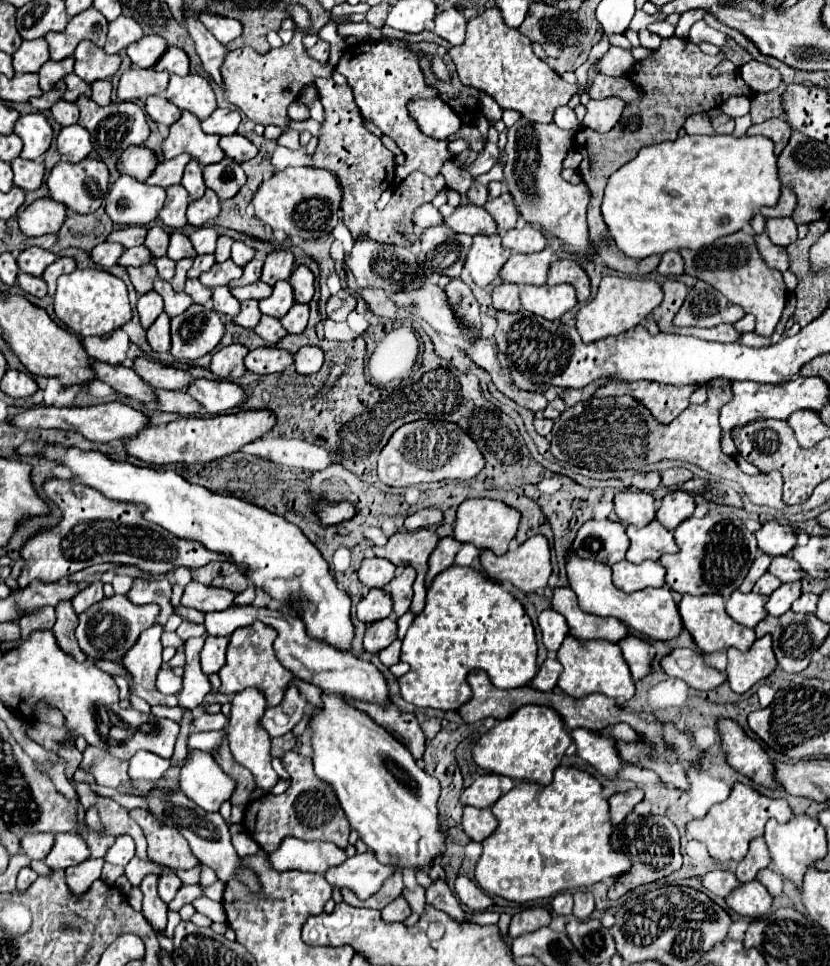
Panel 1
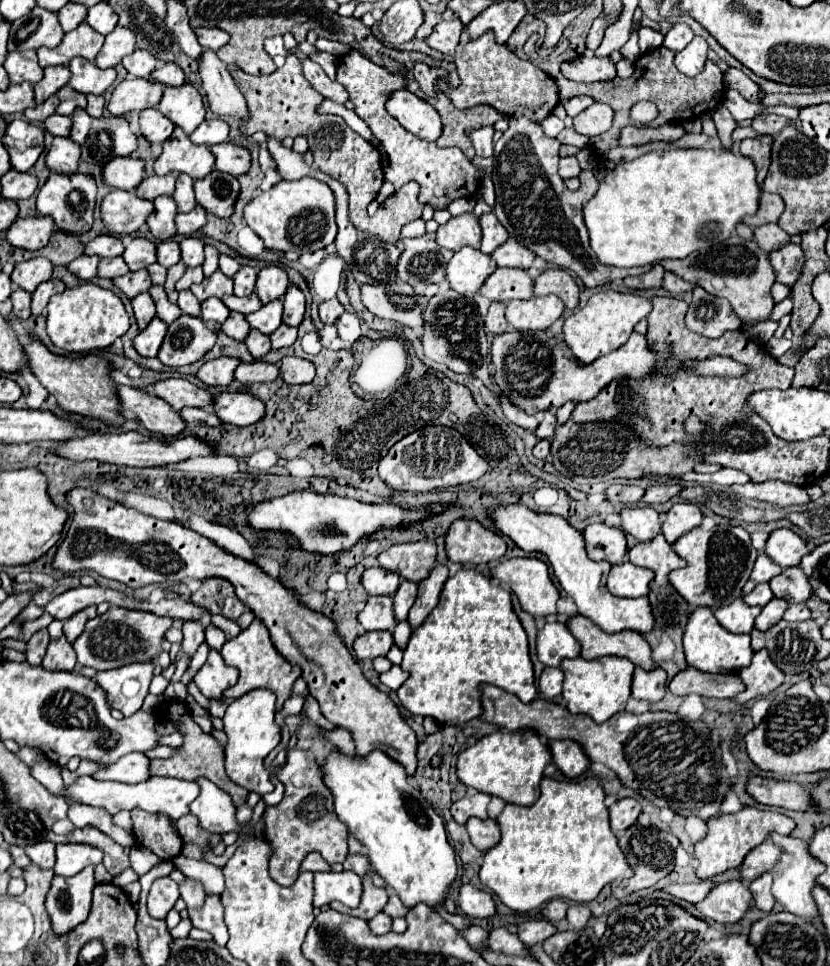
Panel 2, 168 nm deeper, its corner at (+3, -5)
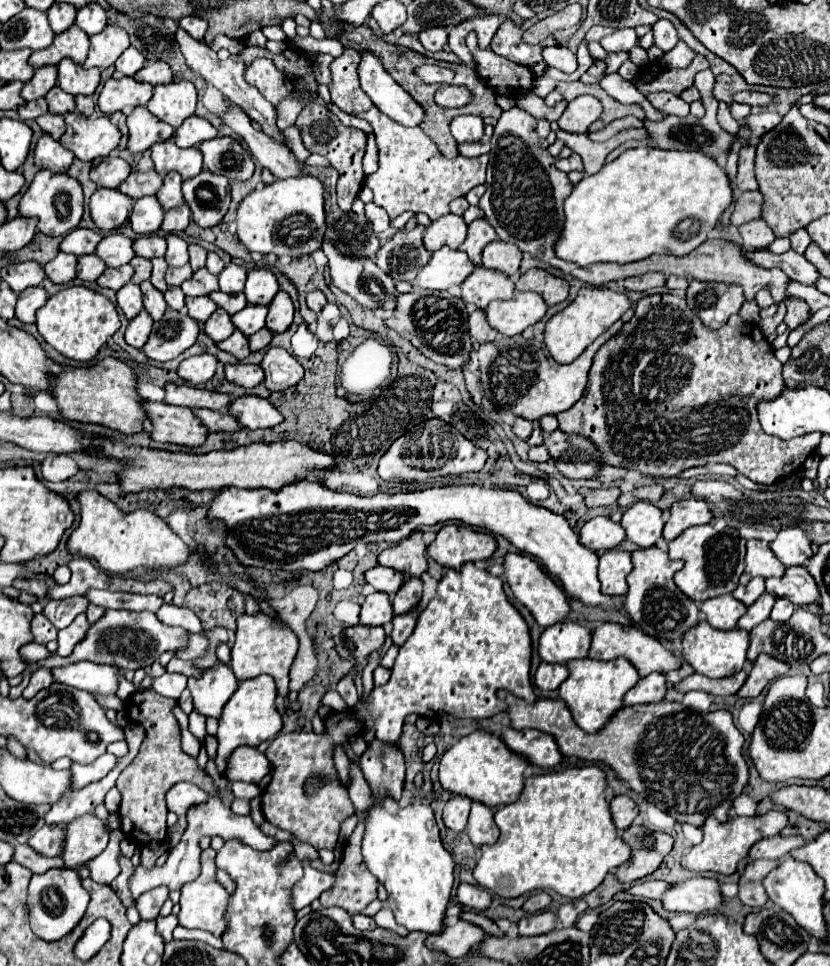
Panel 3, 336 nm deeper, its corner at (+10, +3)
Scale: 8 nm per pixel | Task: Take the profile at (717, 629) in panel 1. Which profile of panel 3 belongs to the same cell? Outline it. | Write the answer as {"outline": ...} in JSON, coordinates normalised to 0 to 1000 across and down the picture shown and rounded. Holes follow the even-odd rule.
{"outline":[[[848,640],[834,648],[822,660],[822,679],[824,683],[841,696],[853,702],[872,702],[887,698],[899,687],[899,673],[901,673],[901,654],[899,652],[863,652]]]}

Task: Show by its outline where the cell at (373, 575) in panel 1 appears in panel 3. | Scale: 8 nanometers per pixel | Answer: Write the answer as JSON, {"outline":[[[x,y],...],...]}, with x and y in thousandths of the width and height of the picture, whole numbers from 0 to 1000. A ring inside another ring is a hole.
{"outline":[[[451,586],[446,590],[441,590],[441,602],[451,609],[451,611],[458,611],[458,613],[465,613],[465,615],[475,615],[482,607],[484,607],[484,592],[475,592],[472,588],[465,588],[465,586]]]}

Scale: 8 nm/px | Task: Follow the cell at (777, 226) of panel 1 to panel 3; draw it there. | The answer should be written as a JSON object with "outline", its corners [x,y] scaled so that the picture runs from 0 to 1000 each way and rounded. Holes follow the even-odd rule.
{"outline":[[[911,226],[906,230],[894,232],[892,234],[892,242],[894,242],[894,255],[901,261],[925,257],[933,251],[933,246],[935,246],[933,240],[930,240],[930,236],[918,226]]]}

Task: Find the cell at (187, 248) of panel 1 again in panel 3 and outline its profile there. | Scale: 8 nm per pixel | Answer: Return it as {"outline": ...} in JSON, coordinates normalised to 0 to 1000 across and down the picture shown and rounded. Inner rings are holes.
{"outline":[[[181,242],[181,244],[169,244],[161,251],[161,261],[164,265],[171,267],[188,267],[200,263],[200,248],[195,242]]]}

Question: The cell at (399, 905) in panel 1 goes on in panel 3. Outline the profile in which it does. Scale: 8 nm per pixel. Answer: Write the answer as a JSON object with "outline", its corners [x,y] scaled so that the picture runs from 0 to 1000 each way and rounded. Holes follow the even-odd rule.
{"outline":[[[429,946],[429,948],[424,950],[424,954],[427,954],[427,959],[429,959],[431,963],[451,963],[451,961],[453,961],[453,954],[451,954],[448,948]]]}

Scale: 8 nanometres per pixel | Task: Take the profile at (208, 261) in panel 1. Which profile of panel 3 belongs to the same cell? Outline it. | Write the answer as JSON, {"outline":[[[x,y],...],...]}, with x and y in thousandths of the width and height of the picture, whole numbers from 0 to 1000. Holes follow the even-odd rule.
{"outline":[[[229,273],[217,275],[217,277],[202,277],[200,282],[200,292],[202,296],[217,296],[222,290],[227,290],[231,286],[231,277]]]}

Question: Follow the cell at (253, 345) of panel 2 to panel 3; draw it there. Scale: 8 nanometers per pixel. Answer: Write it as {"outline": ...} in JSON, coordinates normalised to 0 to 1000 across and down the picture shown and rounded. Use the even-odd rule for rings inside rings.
{"outline":[[[282,342],[282,346],[277,350],[272,350],[270,354],[263,356],[265,362],[272,362],[277,366],[282,366],[287,373],[294,373],[296,369],[301,369],[301,360],[299,360],[299,348],[292,346],[289,342]]]}

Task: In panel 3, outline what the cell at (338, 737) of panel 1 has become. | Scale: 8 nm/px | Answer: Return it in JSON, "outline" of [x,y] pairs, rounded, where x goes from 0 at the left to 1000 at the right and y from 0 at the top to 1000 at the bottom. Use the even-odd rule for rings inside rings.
{"outline":[[[448,822],[448,834],[439,839],[439,849],[441,849],[441,863],[436,870],[436,886],[443,901],[467,921],[465,934],[467,940],[475,944],[477,954],[489,959],[492,963],[506,963],[516,967],[533,965],[533,952],[547,915],[547,890],[530,872],[520,836],[513,832],[492,832],[489,836],[482,836],[480,828],[475,828],[472,824],[453,826]]]}

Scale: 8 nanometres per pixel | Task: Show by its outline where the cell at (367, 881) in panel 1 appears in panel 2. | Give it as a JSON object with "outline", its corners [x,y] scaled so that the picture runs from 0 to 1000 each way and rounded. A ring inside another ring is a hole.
{"outline":[[[380,903],[377,936],[389,938],[401,932],[430,940],[435,932],[435,909],[428,903]]]}

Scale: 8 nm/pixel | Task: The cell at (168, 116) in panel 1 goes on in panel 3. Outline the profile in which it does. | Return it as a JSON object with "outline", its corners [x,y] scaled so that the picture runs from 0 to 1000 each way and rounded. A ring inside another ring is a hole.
{"outline":[[[166,110],[159,114],[159,118],[154,120],[154,135],[157,135],[154,155],[159,159],[171,159],[186,147],[202,145],[210,139],[210,133],[205,133],[205,128],[181,118],[176,110]]]}

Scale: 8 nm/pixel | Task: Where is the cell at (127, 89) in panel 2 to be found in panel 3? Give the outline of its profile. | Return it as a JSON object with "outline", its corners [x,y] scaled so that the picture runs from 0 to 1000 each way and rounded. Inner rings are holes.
{"outline":[[[154,79],[133,81],[125,85],[125,91],[118,101],[118,112],[125,118],[135,118],[140,114],[154,114],[164,110],[173,110],[186,97],[186,89],[176,85],[166,85]]]}

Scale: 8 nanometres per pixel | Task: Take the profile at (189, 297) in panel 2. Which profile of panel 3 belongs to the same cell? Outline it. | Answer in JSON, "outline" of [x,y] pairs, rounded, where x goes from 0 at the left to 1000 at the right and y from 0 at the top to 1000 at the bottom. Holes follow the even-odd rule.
{"outline":[[[207,296],[207,298],[202,298],[200,302],[198,302],[198,308],[200,308],[200,313],[202,313],[202,317],[207,319],[207,321],[222,321],[222,302],[219,302],[219,298],[214,298],[214,296]]]}

